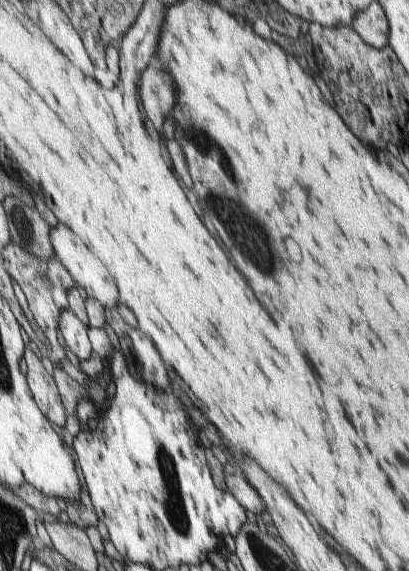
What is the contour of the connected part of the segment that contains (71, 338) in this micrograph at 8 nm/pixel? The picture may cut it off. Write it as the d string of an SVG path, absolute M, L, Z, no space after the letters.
M72 309L66 310L62 318L62 332L67 346L83 360L90 360L94 354L94 345L88 326Z

